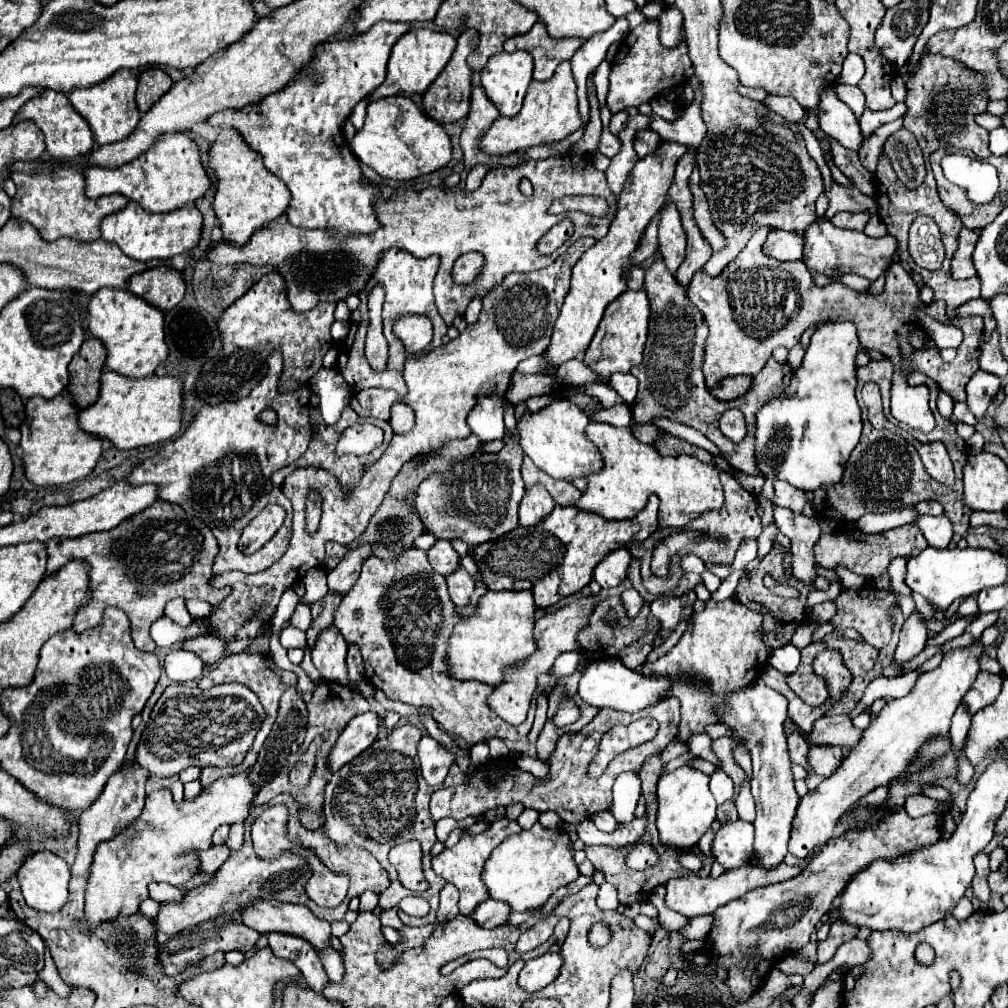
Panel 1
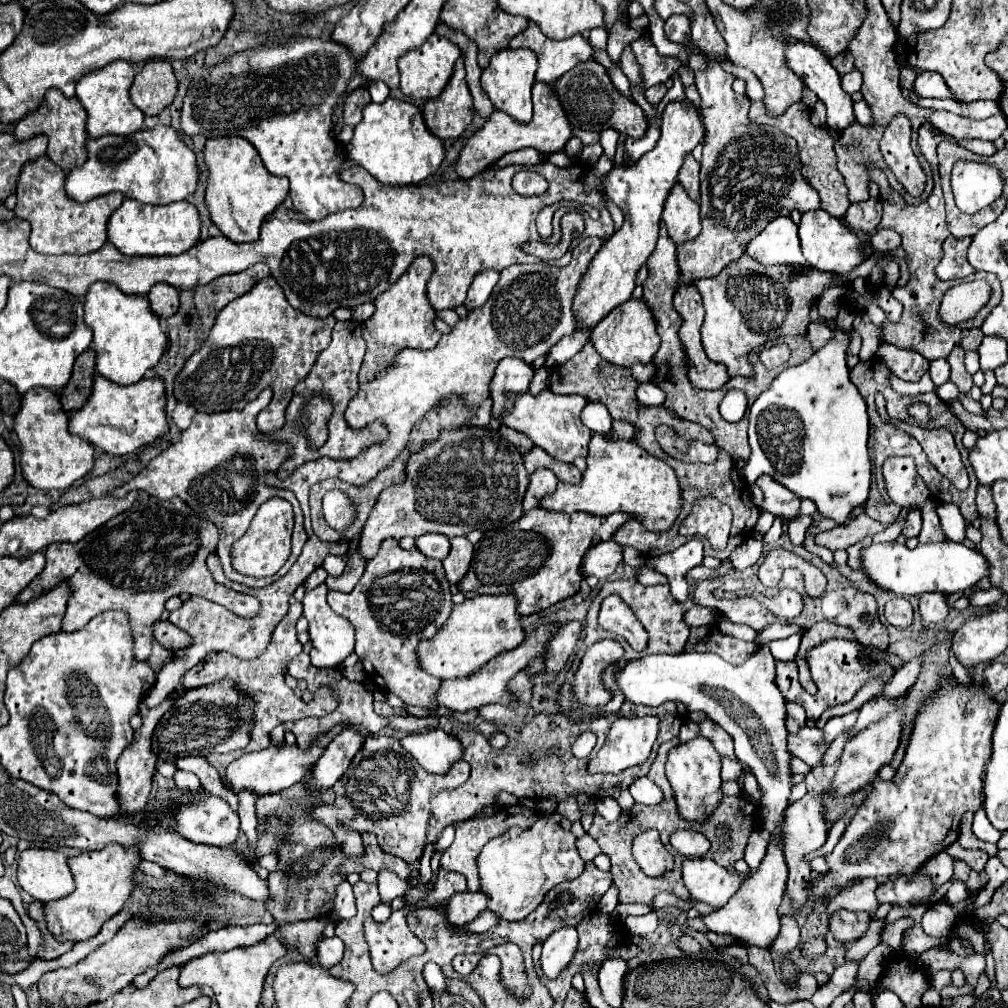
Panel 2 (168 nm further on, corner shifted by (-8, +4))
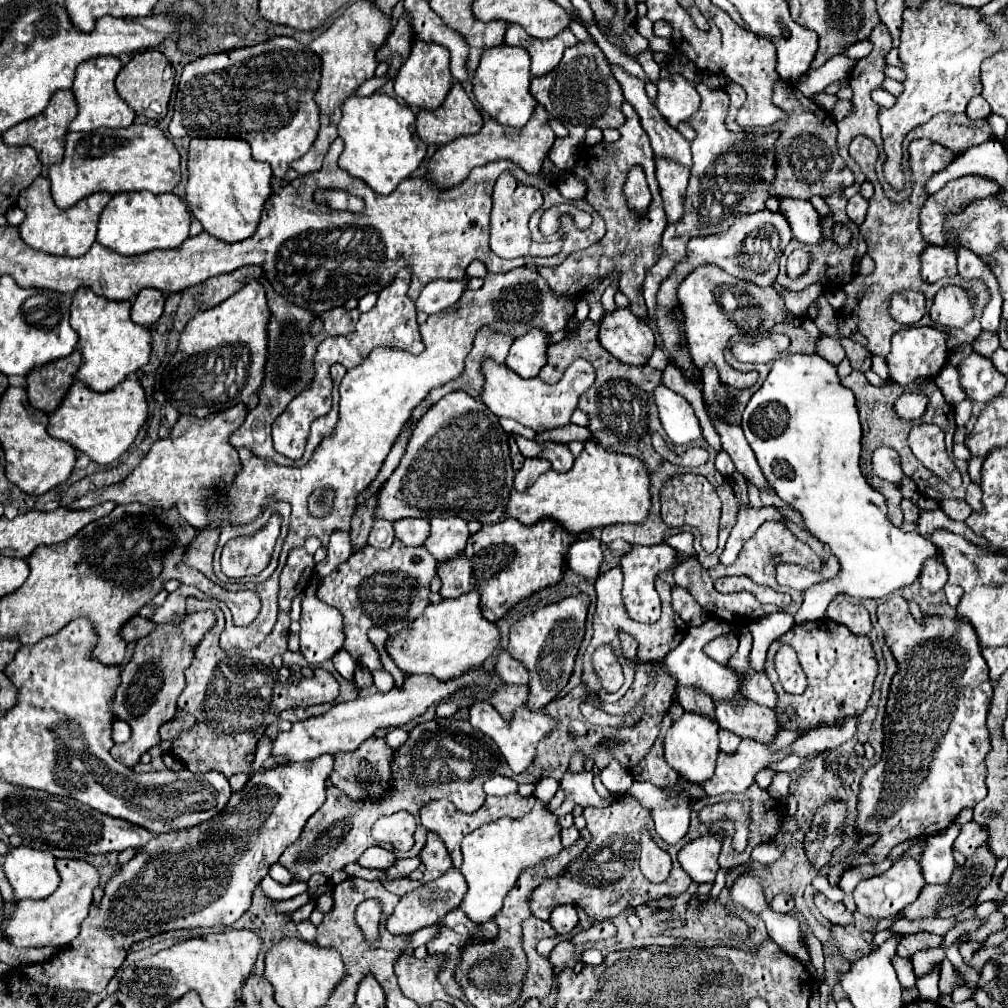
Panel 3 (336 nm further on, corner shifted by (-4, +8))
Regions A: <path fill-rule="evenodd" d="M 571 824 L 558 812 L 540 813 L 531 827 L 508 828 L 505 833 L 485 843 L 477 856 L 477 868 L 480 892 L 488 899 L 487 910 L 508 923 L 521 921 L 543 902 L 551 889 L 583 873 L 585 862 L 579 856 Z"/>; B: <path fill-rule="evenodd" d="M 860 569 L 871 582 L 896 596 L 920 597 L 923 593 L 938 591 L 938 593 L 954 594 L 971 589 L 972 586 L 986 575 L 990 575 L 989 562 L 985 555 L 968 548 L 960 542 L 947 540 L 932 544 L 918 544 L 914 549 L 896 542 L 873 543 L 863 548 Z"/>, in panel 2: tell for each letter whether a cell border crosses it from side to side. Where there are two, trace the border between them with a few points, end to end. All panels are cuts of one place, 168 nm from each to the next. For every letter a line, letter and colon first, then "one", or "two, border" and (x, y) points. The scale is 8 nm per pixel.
A: one
B: one

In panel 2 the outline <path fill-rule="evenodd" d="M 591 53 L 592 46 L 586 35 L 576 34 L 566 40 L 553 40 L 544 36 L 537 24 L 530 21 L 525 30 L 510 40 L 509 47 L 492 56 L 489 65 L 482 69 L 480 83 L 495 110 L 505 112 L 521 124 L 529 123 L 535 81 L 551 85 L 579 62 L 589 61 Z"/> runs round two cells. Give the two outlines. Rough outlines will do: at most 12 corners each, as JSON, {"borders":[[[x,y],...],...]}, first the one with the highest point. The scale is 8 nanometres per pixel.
{"borders":[[[531,21],[508,48],[533,50],[536,81],[549,85],[592,58],[586,35],[544,36]],[[505,48],[482,69],[495,110],[521,124],[532,119],[538,58]]]}

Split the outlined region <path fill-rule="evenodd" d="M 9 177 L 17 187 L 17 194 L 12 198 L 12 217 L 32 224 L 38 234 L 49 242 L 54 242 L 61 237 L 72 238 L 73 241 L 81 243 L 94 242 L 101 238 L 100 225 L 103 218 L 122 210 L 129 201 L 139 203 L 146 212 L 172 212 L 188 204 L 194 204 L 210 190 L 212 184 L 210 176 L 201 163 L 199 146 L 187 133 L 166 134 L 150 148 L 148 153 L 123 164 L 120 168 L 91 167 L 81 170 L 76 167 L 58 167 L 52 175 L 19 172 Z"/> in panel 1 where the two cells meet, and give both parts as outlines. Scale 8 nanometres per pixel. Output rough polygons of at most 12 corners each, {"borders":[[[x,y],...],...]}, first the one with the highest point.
{"borders":[[[166,134],[120,168],[83,171],[88,198],[146,212],[194,204],[212,184],[199,146]],[[84,171],[19,172],[12,217],[49,242],[99,240],[130,201],[88,198]]]}

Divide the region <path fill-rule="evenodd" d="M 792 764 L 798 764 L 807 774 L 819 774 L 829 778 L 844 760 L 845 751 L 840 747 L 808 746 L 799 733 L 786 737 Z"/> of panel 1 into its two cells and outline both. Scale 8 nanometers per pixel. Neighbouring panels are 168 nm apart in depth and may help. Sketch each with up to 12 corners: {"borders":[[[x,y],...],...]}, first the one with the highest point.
{"borders":[[[799,733],[786,737],[791,763],[814,774],[808,761],[809,746]],[[810,746],[814,774],[829,778],[844,760],[840,747]]]}

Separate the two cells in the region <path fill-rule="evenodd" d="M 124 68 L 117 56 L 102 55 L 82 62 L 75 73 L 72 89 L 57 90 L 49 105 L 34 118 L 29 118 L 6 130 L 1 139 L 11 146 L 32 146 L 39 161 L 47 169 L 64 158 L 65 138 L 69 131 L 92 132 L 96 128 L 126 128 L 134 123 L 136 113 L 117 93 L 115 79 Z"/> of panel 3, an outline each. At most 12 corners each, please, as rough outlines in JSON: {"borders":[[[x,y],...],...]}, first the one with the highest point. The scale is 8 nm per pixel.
{"borders":[[[117,56],[82,62],[73,132],[126,128],[136,113],[117,93]],[[72,89],[57,90],[34,118],[6,130],[11,146],[32,146],[47,169],[64,158],[78,114]]]}

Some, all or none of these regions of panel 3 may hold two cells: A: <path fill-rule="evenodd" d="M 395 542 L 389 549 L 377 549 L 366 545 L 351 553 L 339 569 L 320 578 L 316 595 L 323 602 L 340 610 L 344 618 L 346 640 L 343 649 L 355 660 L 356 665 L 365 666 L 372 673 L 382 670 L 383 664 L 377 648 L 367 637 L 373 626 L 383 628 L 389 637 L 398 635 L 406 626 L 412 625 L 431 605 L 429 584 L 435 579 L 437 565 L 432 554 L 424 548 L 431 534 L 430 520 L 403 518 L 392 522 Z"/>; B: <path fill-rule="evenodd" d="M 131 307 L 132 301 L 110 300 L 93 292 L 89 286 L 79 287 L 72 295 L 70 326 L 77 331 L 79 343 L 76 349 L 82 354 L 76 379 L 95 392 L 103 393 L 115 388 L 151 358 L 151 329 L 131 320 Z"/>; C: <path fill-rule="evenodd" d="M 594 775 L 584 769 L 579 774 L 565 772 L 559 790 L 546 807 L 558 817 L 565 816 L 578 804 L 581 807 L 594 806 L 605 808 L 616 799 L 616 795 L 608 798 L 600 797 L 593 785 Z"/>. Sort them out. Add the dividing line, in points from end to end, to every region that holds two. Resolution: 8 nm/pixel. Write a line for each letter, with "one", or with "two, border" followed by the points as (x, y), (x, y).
A: two, border (396, 539), (400, 539), (407, 545), (423, 546)
B: one
C: one

